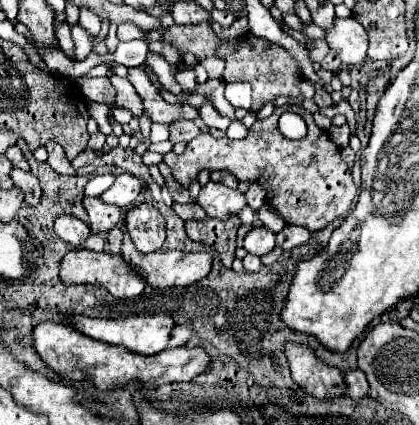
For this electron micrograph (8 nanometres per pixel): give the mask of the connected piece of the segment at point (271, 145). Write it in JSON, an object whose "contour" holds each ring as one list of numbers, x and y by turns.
{"contour":[[299,105,299,115,307,121,307,135,299,141,291,141,283,137,277,129,279,115,287,111,285,107,277,107,271,117,255,121,249,129,249,135,241,141,233,139,215,139,209,133,201,133,193,141,189,141,187,151,183,155,175,155,173,151,163,155,163,163,173,171,175,181,189,189,193,179,199,177,201,169,227,171,239,181,263,185,267,191,267,203,281,215,287,225,301,225,309,231,319,231,331,225,337,217,347,215,355,197,355,183,351,177,349,165,341,159,339,147,331,141,329,133,319,129,313,121,313,113]]}

